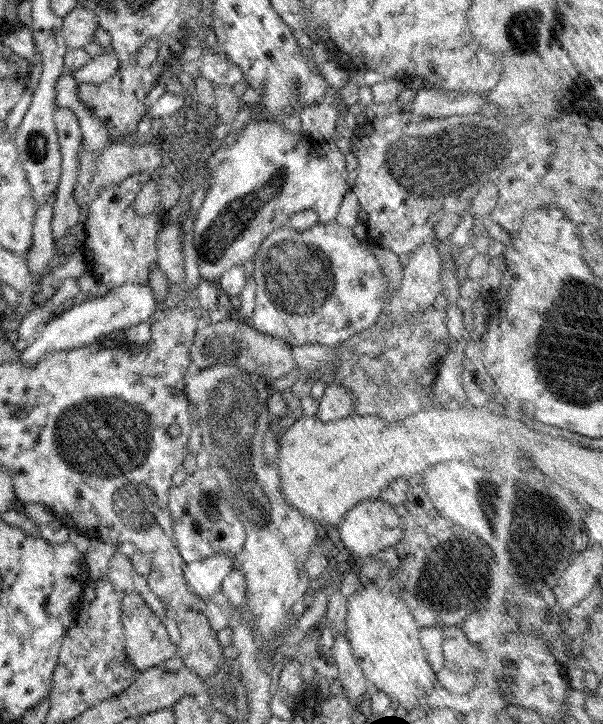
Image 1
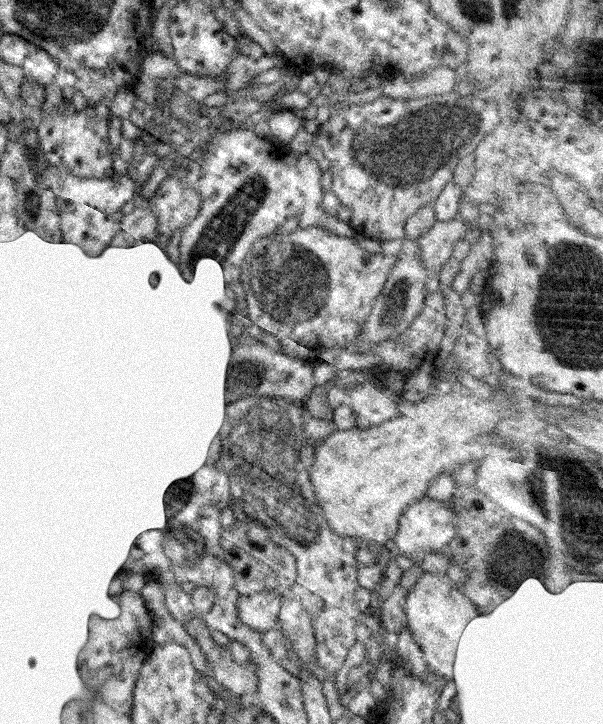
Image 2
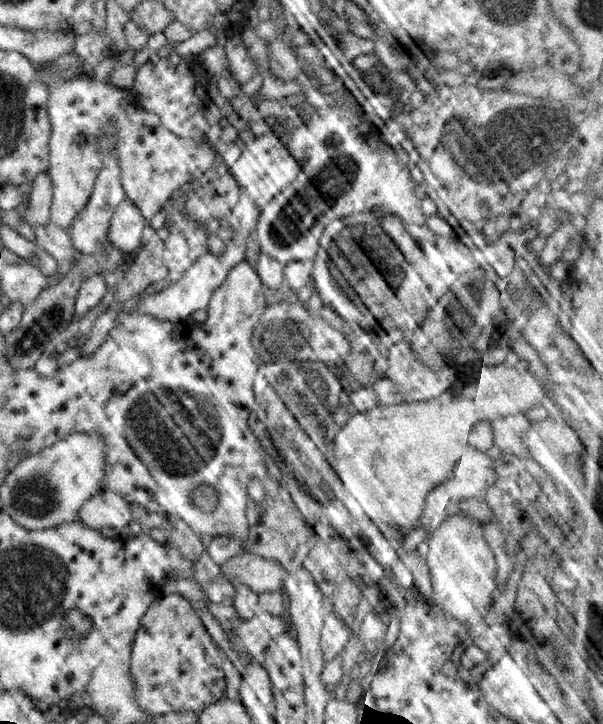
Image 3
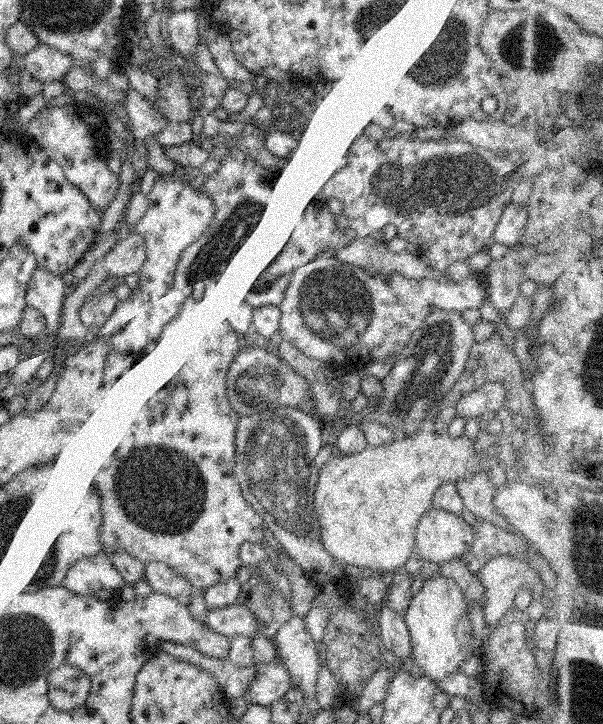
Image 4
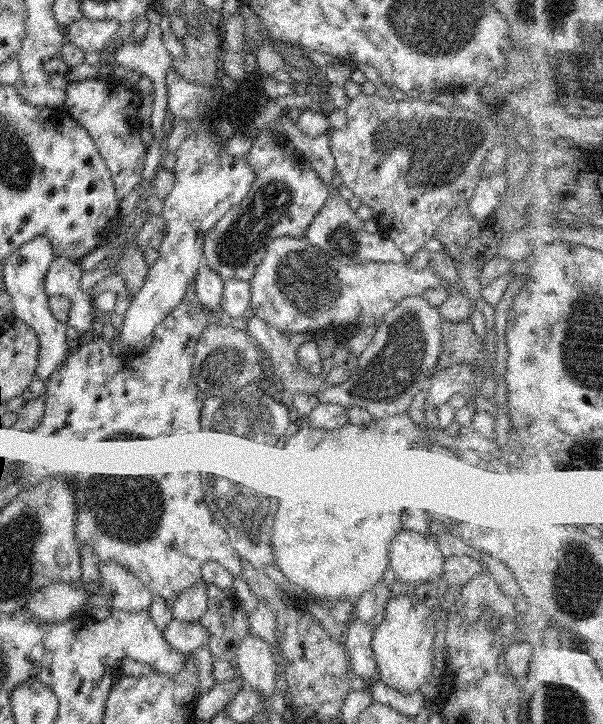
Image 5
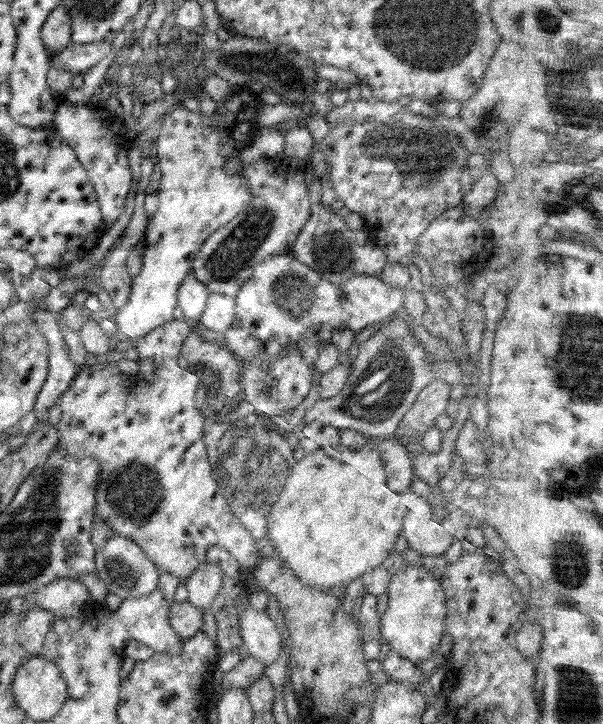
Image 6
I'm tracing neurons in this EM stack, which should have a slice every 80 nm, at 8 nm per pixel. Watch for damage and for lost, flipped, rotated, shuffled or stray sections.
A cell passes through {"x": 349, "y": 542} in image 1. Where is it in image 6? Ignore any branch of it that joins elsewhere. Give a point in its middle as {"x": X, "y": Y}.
{"x": 428, "y": 528}

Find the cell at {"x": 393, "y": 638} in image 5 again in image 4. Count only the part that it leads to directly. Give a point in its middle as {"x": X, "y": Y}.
{"x": 438, "y": 619}

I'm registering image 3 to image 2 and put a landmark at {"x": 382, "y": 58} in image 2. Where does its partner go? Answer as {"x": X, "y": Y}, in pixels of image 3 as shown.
{"x": 489, "y": 55}

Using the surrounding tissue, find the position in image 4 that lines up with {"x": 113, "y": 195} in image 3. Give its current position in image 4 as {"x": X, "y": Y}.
{"x": 30, "y": 257}

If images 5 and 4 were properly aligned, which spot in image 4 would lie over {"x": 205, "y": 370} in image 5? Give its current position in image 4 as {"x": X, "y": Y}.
{"x": 234, "y": 391}

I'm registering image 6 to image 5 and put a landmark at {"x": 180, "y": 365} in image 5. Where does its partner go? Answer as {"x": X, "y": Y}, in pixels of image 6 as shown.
{"x": 190, "y": 388}

